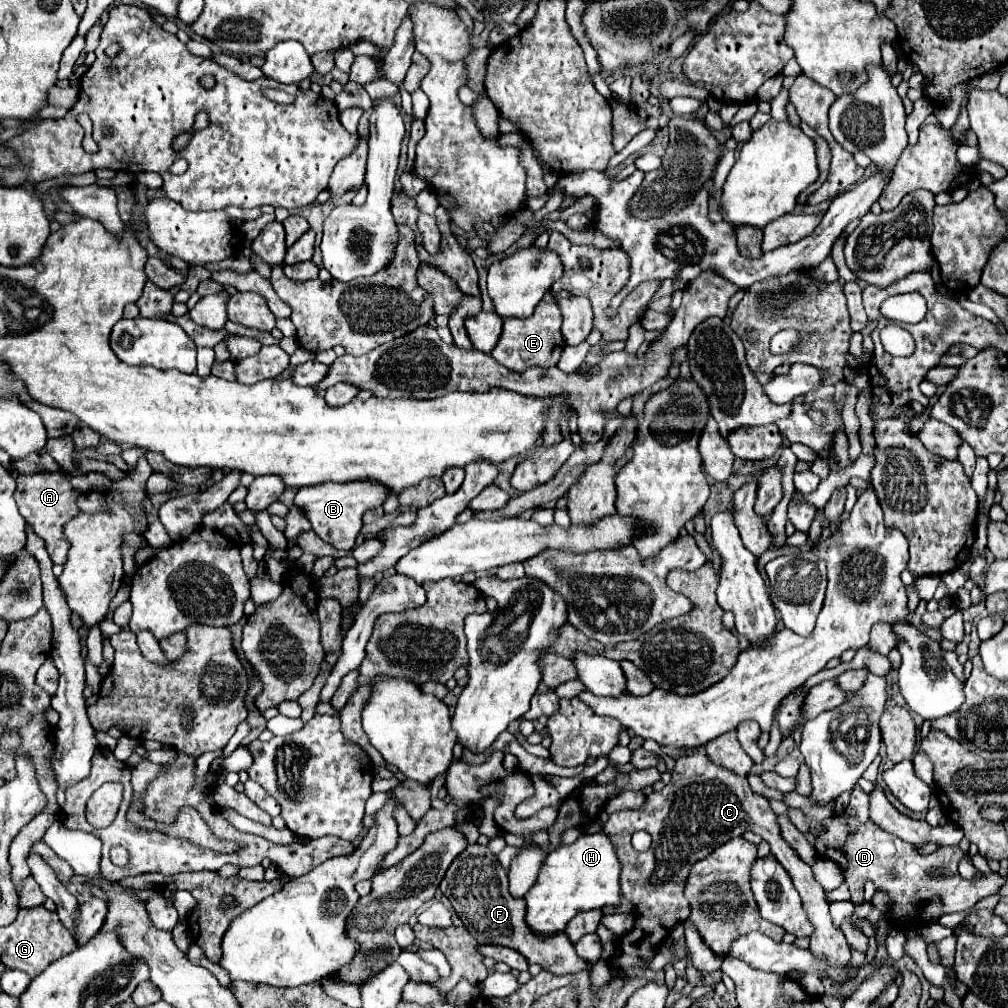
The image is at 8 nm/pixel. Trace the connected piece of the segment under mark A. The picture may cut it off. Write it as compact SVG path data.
M33 474L33 476L19 476L17 478L17 492L15 492L15 502L19 506L21 516L33 526L35 534L39 534L45 544L47 552L53 560L53 564L65 564L69 544L67 538L63 536L63 526L71 516L79 514L79 508L75 504L77 492L73 492L71 484L67 478L61 478L59 474Z

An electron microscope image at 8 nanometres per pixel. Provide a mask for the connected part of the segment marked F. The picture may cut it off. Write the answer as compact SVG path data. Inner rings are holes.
M469 844L451 862L439 888L449 898L453 910L479 944L499 944L513 948L521 952L529 964L539 964L543 970L553 974L571 974L591 968L587 960L581 960L575 954L575 948L571 946L565 932L541 936L529 928L525 922L525 900L511 896L507 872L501 868L497 856L487 846Z

